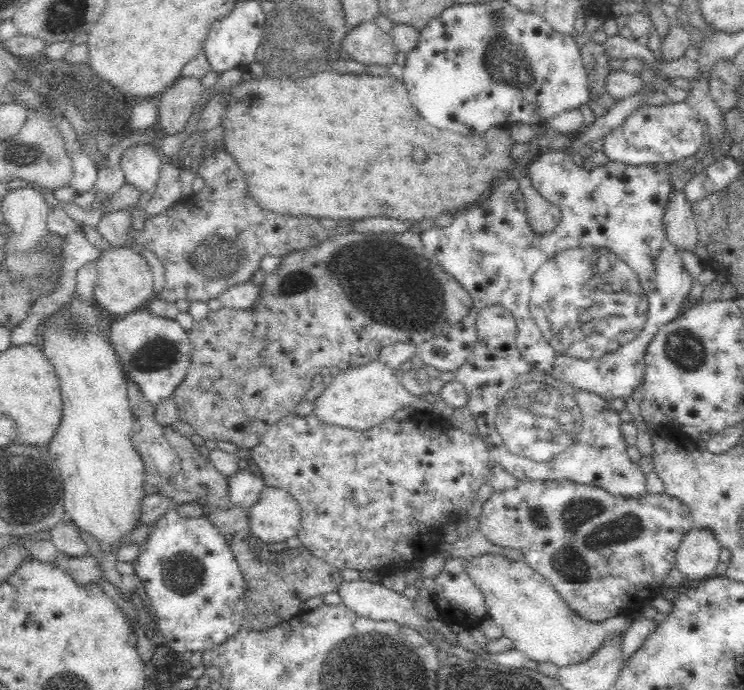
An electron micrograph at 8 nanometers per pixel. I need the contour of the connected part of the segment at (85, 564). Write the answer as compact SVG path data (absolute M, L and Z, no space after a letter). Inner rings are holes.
M59 553L58 567L64 570L80 587L97 584L104 580L104 572L100 564L88 554L78 558L69 558Z

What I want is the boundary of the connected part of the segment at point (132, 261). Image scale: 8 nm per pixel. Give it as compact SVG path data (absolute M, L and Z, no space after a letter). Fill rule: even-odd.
M110 247L108 251L101 251L101 255L94 262L97 268L97 279L94 287L94 305L108 310L113 317L123 316L145 308L154 298L153 274L147 260L136 249L128 247Z

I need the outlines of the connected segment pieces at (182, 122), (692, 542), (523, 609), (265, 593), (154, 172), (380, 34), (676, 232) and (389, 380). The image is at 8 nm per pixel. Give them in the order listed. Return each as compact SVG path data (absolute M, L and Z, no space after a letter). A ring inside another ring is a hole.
M179 78L175 84L158 94L158 128L168 135L182 132L204 91L198 79Z
M694 528L678 546L675 554L677 569L690 584L717 576L720 544L708 530Z
M480 554L470 556L468 559L458 559L458 564L465 570L472 586L480 591L480 596L484 599L487 614L503 631L503 637L508 638L515 647L515 650L522 651L528 659L536 662L552 662L557 667L566 664L576 664L582 662L603 644L603 641L610 635L620 635L625 633L632 624L633 619L624 615L607 618L602 622L595 623L587 621L578 616L562 600L556 589L550 585L538 572L529 568L524 562L514 562L498 554Z
M123 369L120 370L122 379L124 379L124 384L126 384L126 390L127 390L127 397L129 400L129 405L132 409L132 416L133 416L133 422L132 422L132 444L135 446L136 452L140 455L140 458L144 461L145 466L145 481L144 481L144 490L146 492L146 495L152 495L152 494L160 494L164 495L166 497L170 497L170 499L174 500L175 505L182 505L185 504L192 504L194 502L195 504L198 504L203 511L205 512L205 516L207 520L218 530L220 530L220 533L225 537L225 542L228 544L228 547L230 550L234 553L234 557L236 560L236 563L239 565L239 569L241 570L241 574L243 575L243 580L245 581L245 612L243 614L242 618L242 626L244 626L248 630L252 631L262 631L267 630L270 628L273 628L273 626L276 626L278 623L287 621L289 618L292 618L294 615L297 615L300 612L300 606L302 606L302 602L306 602L308 598L312 598L315 596L321 596L322 594L328 594L328 592L337 592L340 585L343 585L346 583L344 581L344 578L340 576L340 569L338 567L333 566L332 564L329 564L328 562L325 562L324 560L321 560L320 558L314 556L306 547L300 546L296 549L296 552L290 552L290 556L284 552L284 550L289 549L280 549L282 550L282 554L280 556L274 556L272 552L270 552L270 548L268 548L268 545L265 544L263 541L260 541L260 538L257 538L256 536L252 535L252 532L249 528L249 510L238 508L236 505L232 503L232 499L229 498L229 482L228 477L225 477L213 464L212 461L209 459L209 457L206 455L205 452L203 452L201 449L199 449L192 441L190 441L189 437L186 437L184 435L181 435L174 427L173 425L167 425L166 427L162 426L160 423L156 422L155 419L155 405L151 402L147 401L147 398L142 394L142 391L140 390L140 387L132 380L131 375L128 375L126 371Z
M138 144L135 147L127 146L122 152L121 168L125 174L126 184L138 188L140 192L154 192L156 190L158 181L160 181L161 168L167 163L161 154L153 152L148 144Z
M373 22L360 24L349 30L343 41L343 50L350 58L364 65L377 64L390 67L395 63L396 47L394 38L388 32L382 31Z
M672 185L668 192L668 202L664 206L662 222L668 240L680 253L696 248L696 223L684 190L678 192Z
M376 359L362 366L340 370L314 401L312 412L324 422L362 431L392 418L396 410L410 406L415 397L401 383L395 369Z

